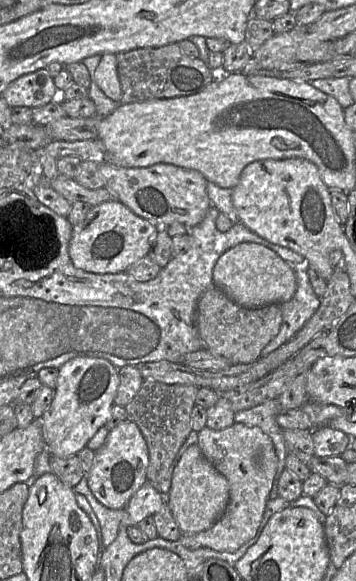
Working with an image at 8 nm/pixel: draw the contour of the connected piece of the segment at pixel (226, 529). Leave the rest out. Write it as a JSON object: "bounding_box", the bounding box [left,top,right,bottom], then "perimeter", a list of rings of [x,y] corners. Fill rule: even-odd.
{"bounding_box":[179,423,278,552],"perimeter":[[[234,423],[223,430],[204,427],[196,443],[204,456],[227,479],[230,499],[224,514],[209,529],[182,534],[179,542],[189,549],[202,547],[234,552],[256,535],[269,500],[277,470],[278,458],[270,437],[260,428]]]}

